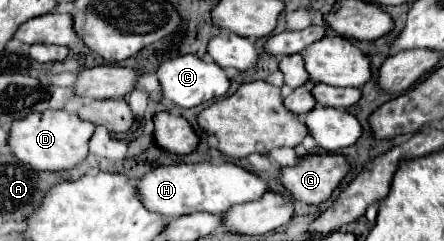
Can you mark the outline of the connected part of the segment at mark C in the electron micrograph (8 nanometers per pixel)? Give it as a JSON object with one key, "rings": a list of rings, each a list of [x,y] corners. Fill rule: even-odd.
{"rings":[[[182,55],[182,57],[170,59],[170,61],[164,61],[158,67],[156,75],[162,85],[162,97],[184,109],[220,99],[226,95],[226,91],[230,87],[228,75],[222,71],[222,67],[218,67],[214,61],[206,61],[206,59],[200,59],[194,55]]]}

